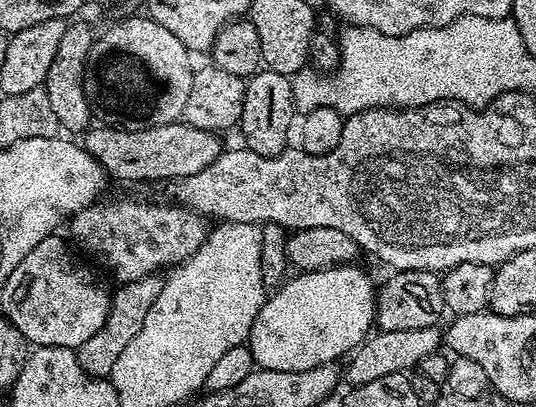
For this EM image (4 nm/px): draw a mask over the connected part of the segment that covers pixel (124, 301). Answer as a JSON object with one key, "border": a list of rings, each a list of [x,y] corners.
{"border":[[[154,275],[130,280],[121,283],[116,293],[114,291],[111,293],[110,309],[102,330],[98,330],[94,338],[86,338],[86,342],[82,342],[82,346],[75,349],[82,370],[97,378],[111,377],[118,358],[122,358],[122,350],[126,350],[126,346],[134,342],[138,330],[142,330],[142,322],[146,322],[146,314],[150,314],[150,306],[154,306],[158,294],[162,294],[165,281],[160,279],[159,275]]]}

